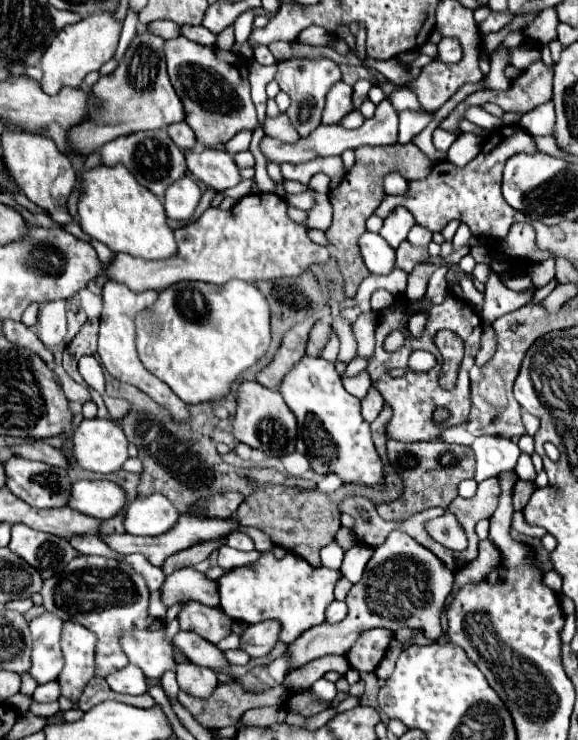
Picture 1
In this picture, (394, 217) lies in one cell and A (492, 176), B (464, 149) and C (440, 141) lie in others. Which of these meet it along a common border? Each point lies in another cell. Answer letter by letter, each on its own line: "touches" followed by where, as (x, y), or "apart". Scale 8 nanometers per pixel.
A: touches (404, 208)
B: apart
C: apart

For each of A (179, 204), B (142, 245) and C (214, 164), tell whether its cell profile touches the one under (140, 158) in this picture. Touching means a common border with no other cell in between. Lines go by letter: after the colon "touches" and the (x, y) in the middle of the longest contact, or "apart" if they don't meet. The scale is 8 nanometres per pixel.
A: touches (170, 184)
B: touches (134, 178)
C: touches (185, 160)

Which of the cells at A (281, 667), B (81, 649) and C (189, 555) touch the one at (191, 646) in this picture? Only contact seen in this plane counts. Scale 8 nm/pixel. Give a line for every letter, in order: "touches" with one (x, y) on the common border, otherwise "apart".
A: apart
B: apart
C: apart

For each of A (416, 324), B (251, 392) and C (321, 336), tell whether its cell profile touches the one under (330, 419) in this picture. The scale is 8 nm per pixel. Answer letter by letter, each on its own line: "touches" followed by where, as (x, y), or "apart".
A: apart
B: touches (293, 413)
C: touches (312, 355)

